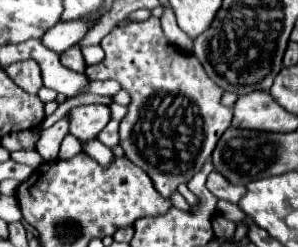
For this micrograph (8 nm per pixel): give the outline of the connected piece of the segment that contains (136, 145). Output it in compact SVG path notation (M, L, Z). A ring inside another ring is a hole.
M151 16L145 22L131 22L123 28L119 26L111 34L107 34L101 42L101 48L105 50L103 62L85 68L87 78L95 80L117 80L123 90L131 94L131 110L121 120L121 148L125 150L127 158L143 168L161 196L171 198L171 194L177 190L181 182L189 182L193 174L201 170L205 160L211 156L217 140L221 134L231 126L233 120L233 108L227 108L221 104L223 90L207 76L203 64L197 60L195 54L183 54L179 48L175 48L163 34L159 18Z

